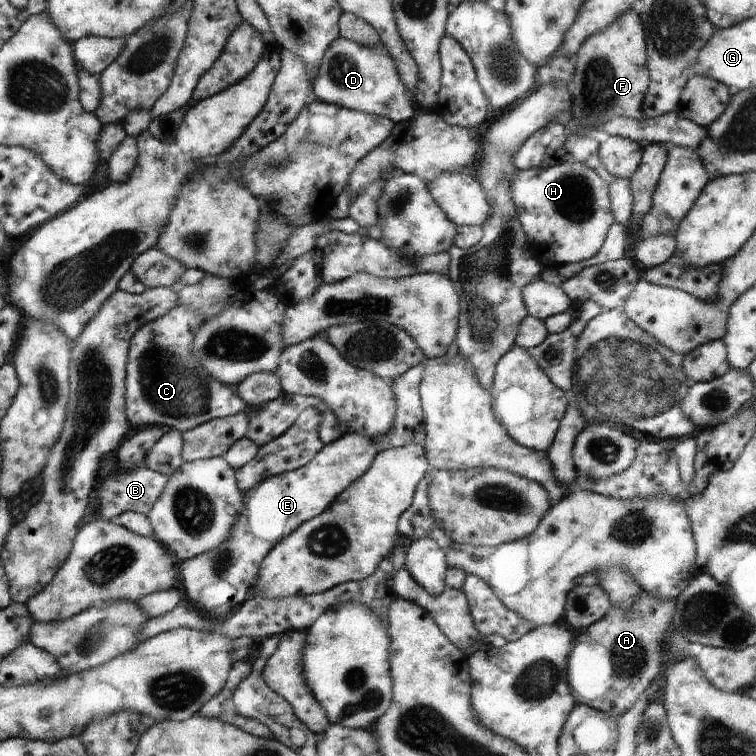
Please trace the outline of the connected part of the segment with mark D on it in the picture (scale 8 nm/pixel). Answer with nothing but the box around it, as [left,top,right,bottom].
[314,36,419,124]

